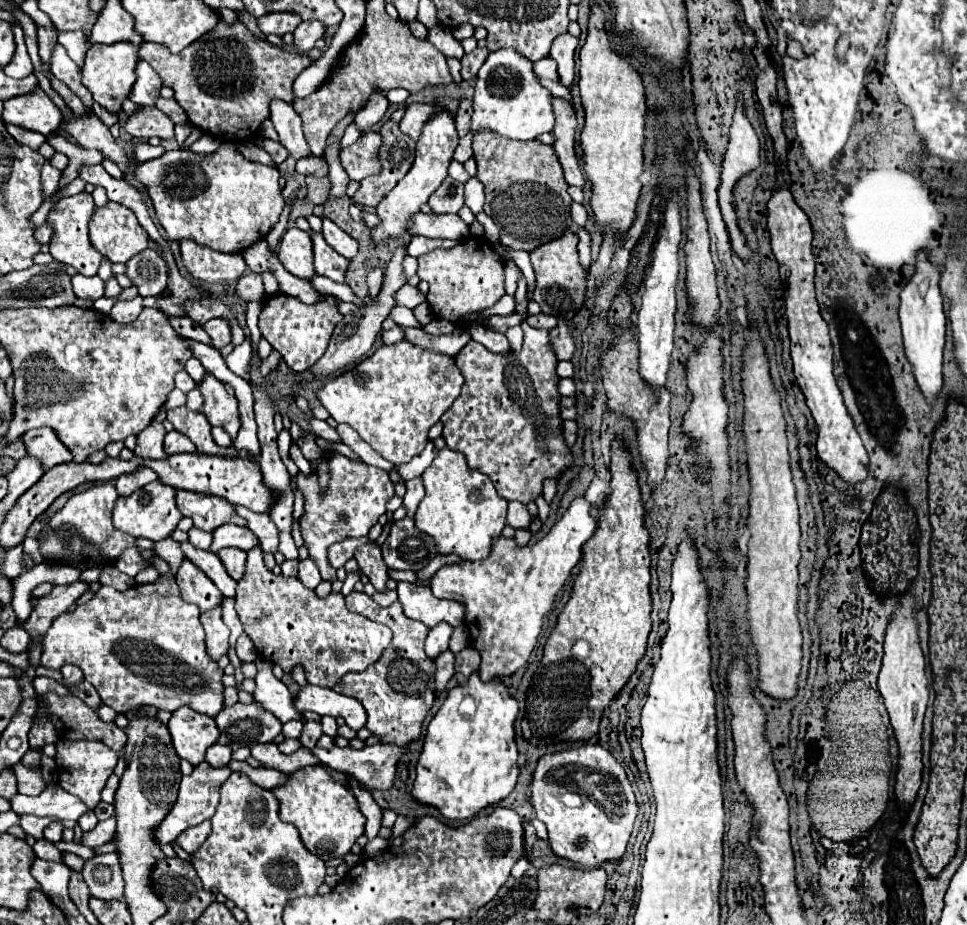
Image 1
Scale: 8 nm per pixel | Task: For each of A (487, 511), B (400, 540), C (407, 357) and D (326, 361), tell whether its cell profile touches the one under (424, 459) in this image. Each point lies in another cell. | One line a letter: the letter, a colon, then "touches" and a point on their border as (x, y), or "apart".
A: touches (429, 464)
B: apart
C: touches (414, 457)
D: apart

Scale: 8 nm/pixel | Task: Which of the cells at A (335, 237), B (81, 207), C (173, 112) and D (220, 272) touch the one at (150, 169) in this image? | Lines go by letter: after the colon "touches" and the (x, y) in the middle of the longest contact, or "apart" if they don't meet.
A: apart
B: apart
C: apart
D: touches (210, 248)

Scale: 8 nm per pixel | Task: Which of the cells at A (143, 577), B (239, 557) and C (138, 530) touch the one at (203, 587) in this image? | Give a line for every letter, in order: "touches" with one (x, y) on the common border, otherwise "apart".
A: apart
B: apart
C: apart

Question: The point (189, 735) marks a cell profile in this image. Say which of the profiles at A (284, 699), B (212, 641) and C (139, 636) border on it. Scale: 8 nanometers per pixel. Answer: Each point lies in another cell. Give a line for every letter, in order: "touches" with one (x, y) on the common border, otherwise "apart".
A: apart
B: apart
C: touches (194, 710)

